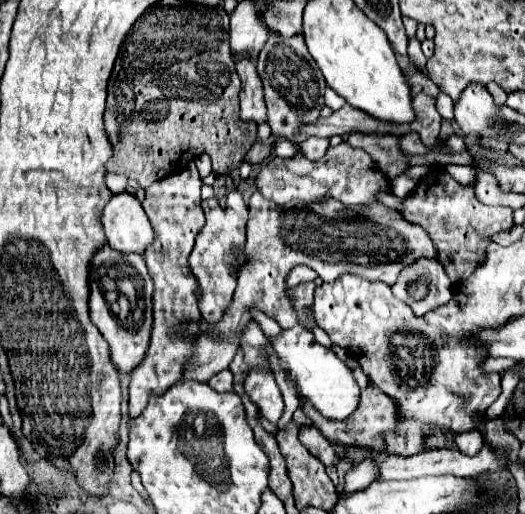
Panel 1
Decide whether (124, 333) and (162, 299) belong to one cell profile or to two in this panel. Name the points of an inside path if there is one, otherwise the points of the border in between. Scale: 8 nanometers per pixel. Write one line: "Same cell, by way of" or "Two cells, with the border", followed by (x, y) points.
Two cells, with the border (131, 375), (136, 365), (139, 365), (140, 361), (143, 361), (147, 355), (154, 320), (154, 282), (143, 256)

